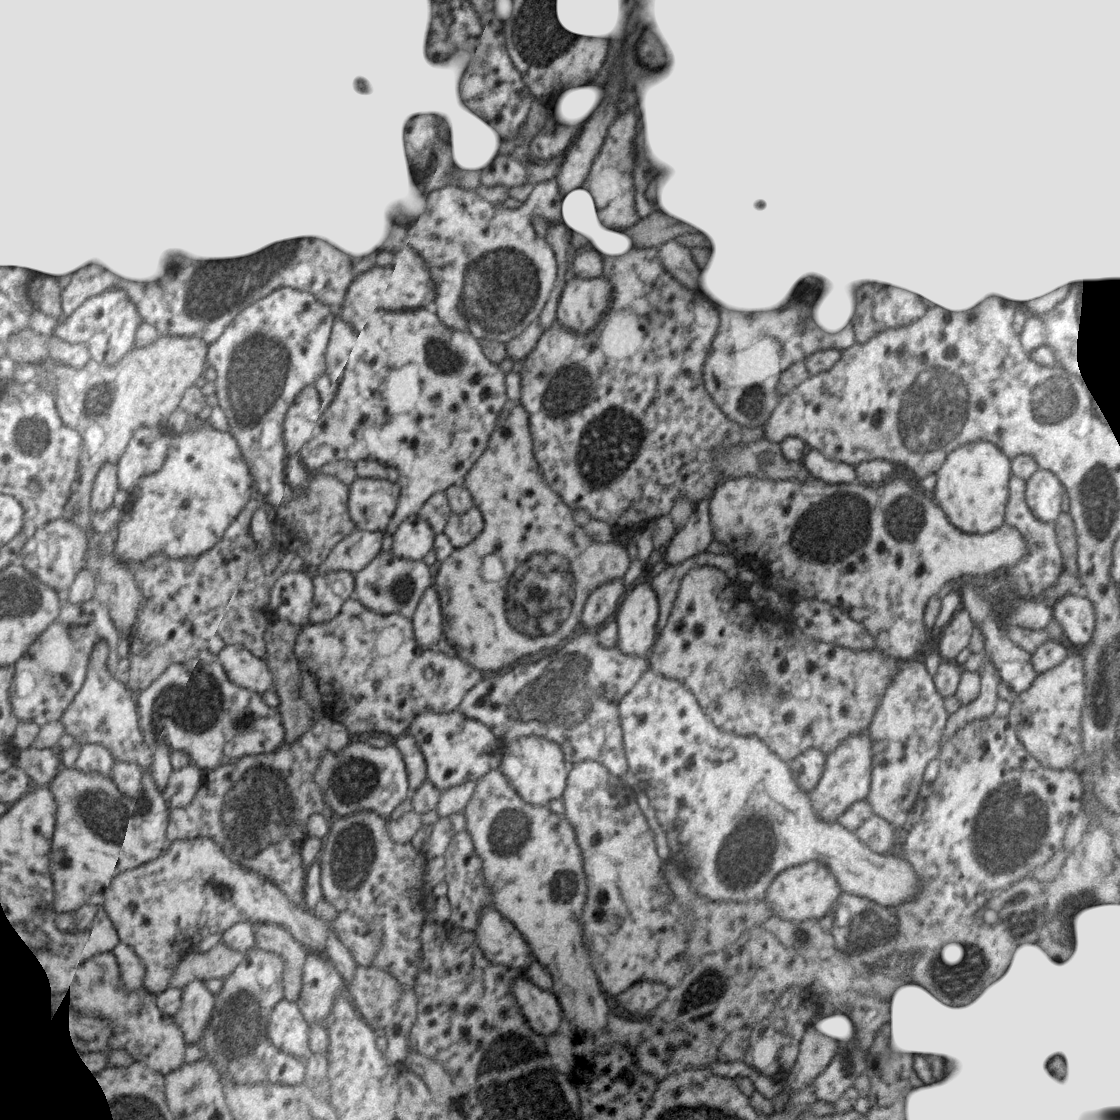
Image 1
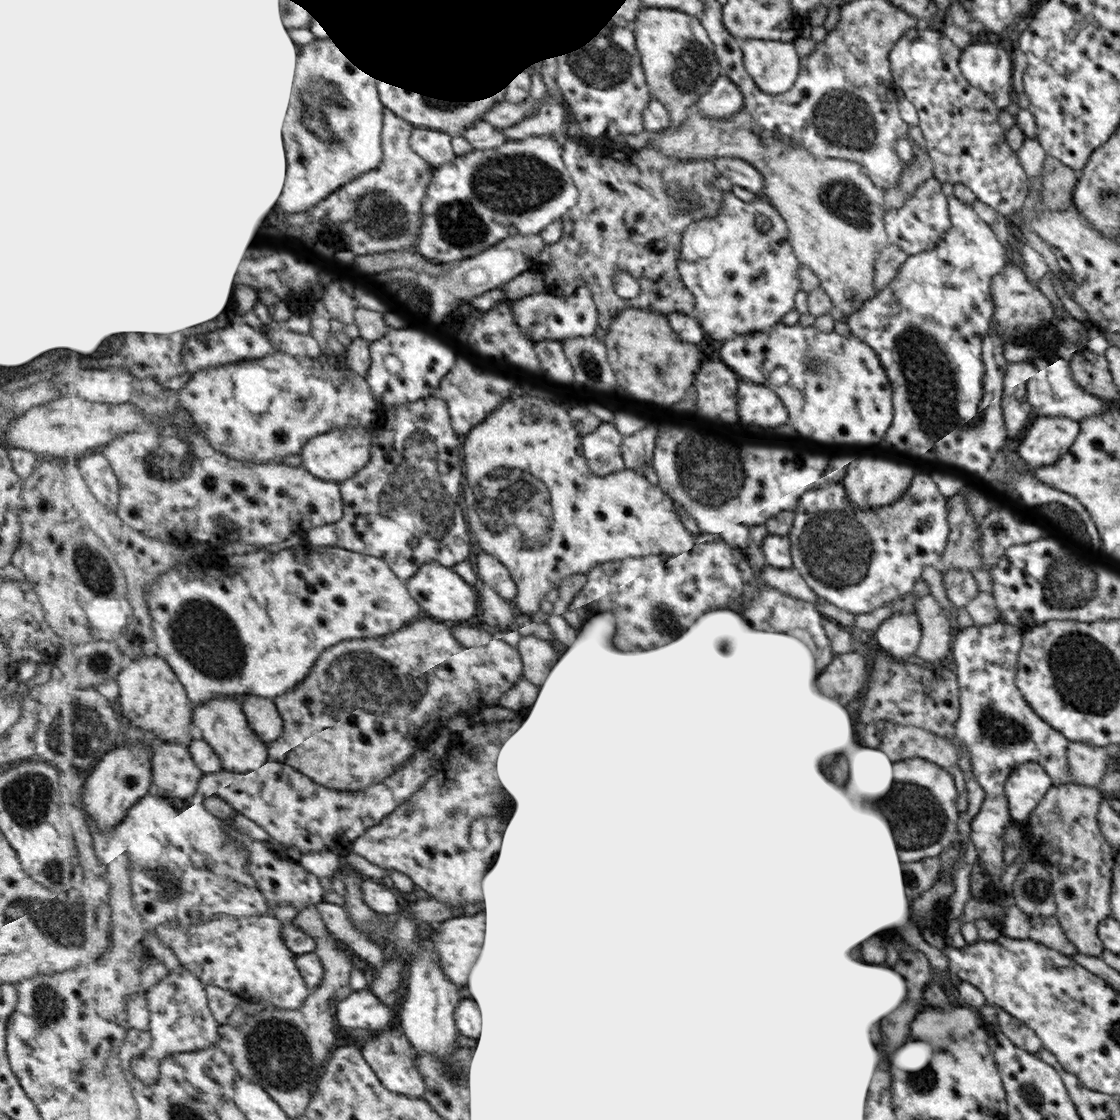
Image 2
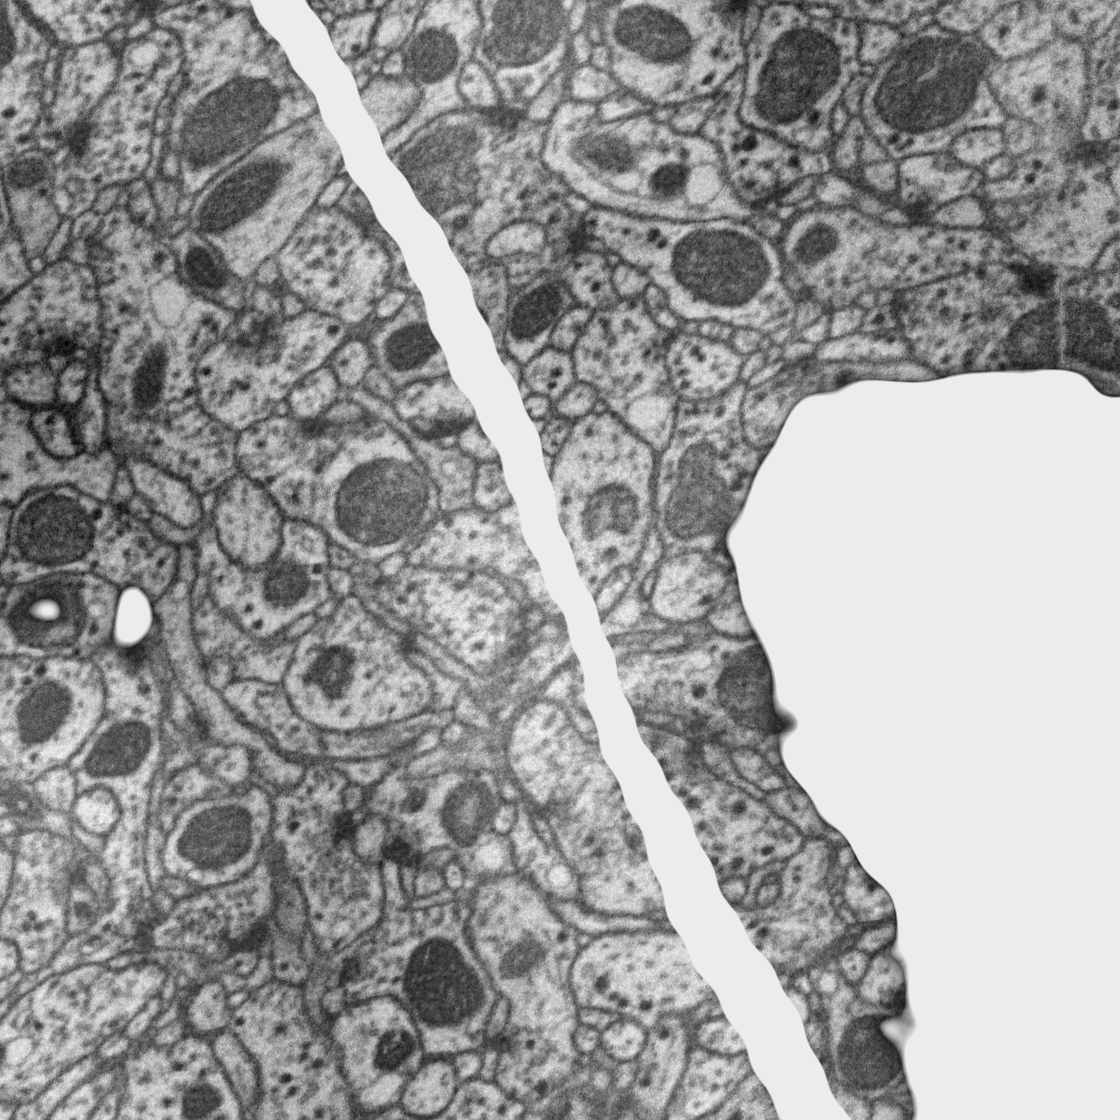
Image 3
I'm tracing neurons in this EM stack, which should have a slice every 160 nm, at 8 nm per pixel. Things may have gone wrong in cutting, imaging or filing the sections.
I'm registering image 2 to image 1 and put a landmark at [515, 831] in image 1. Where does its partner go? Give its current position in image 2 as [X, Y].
[299, 412]

